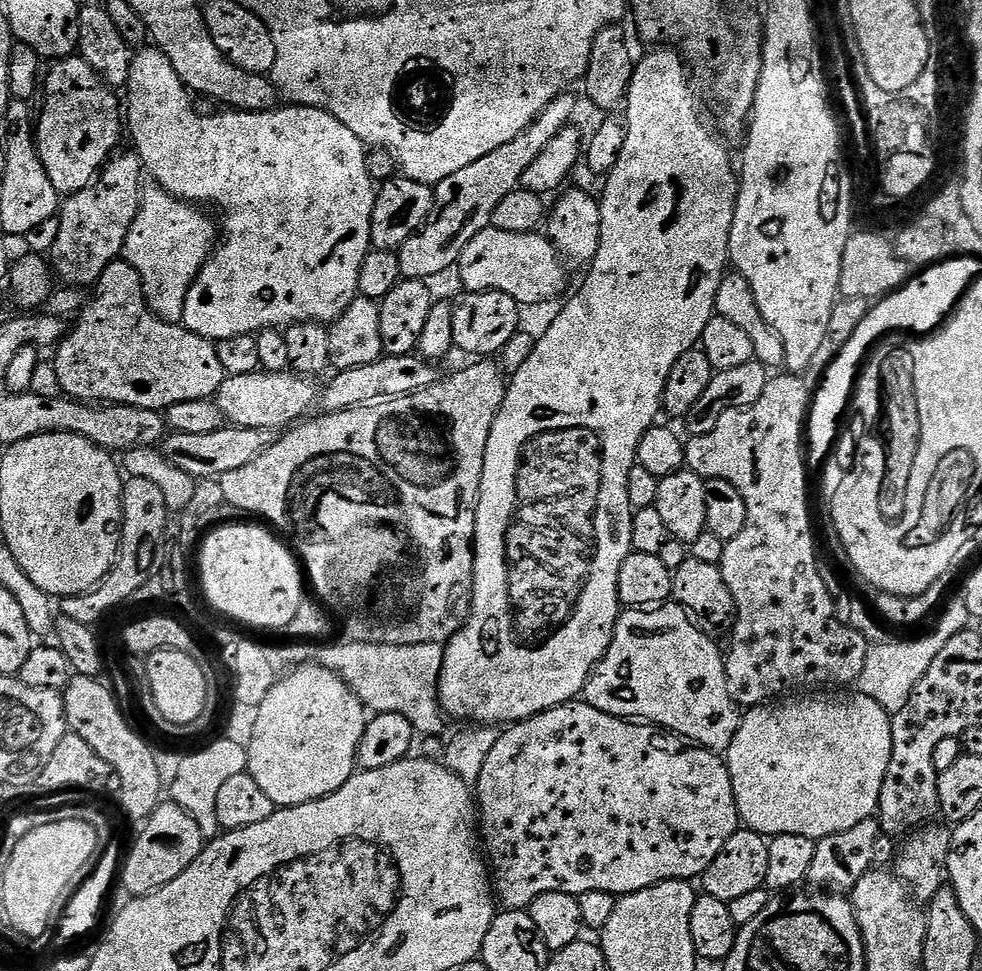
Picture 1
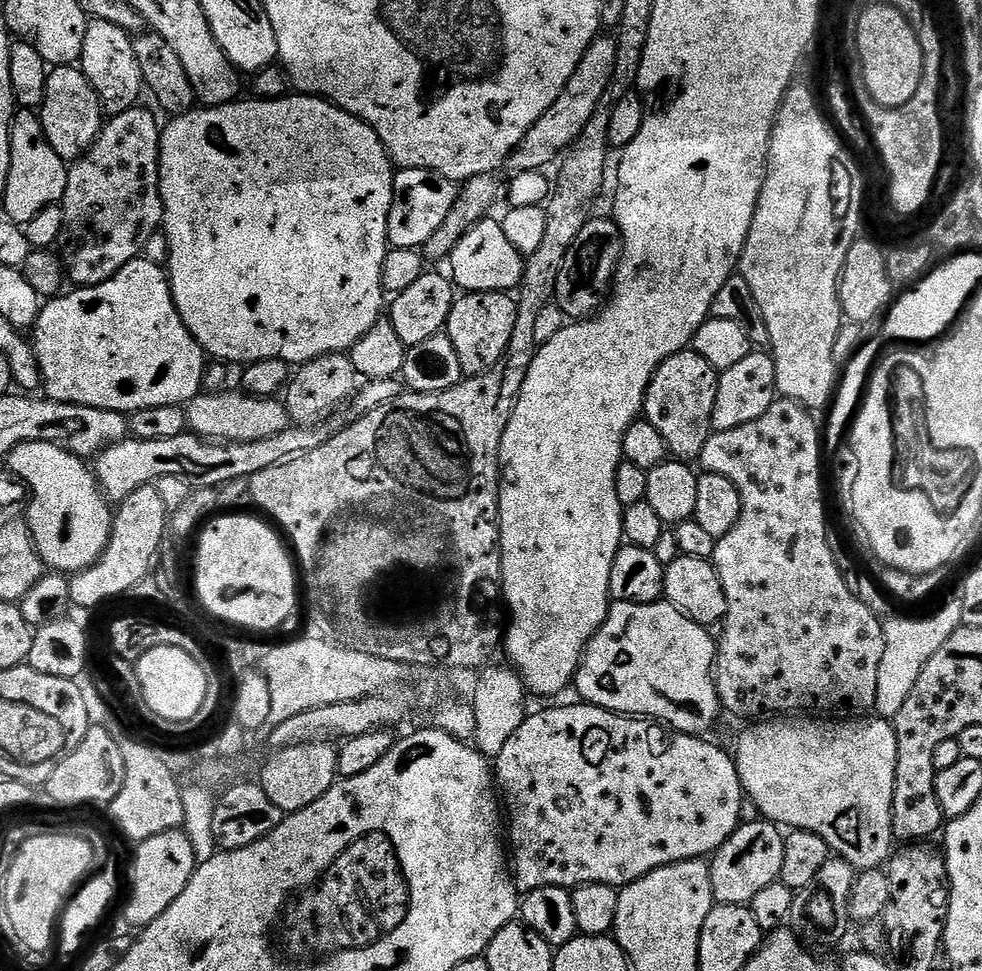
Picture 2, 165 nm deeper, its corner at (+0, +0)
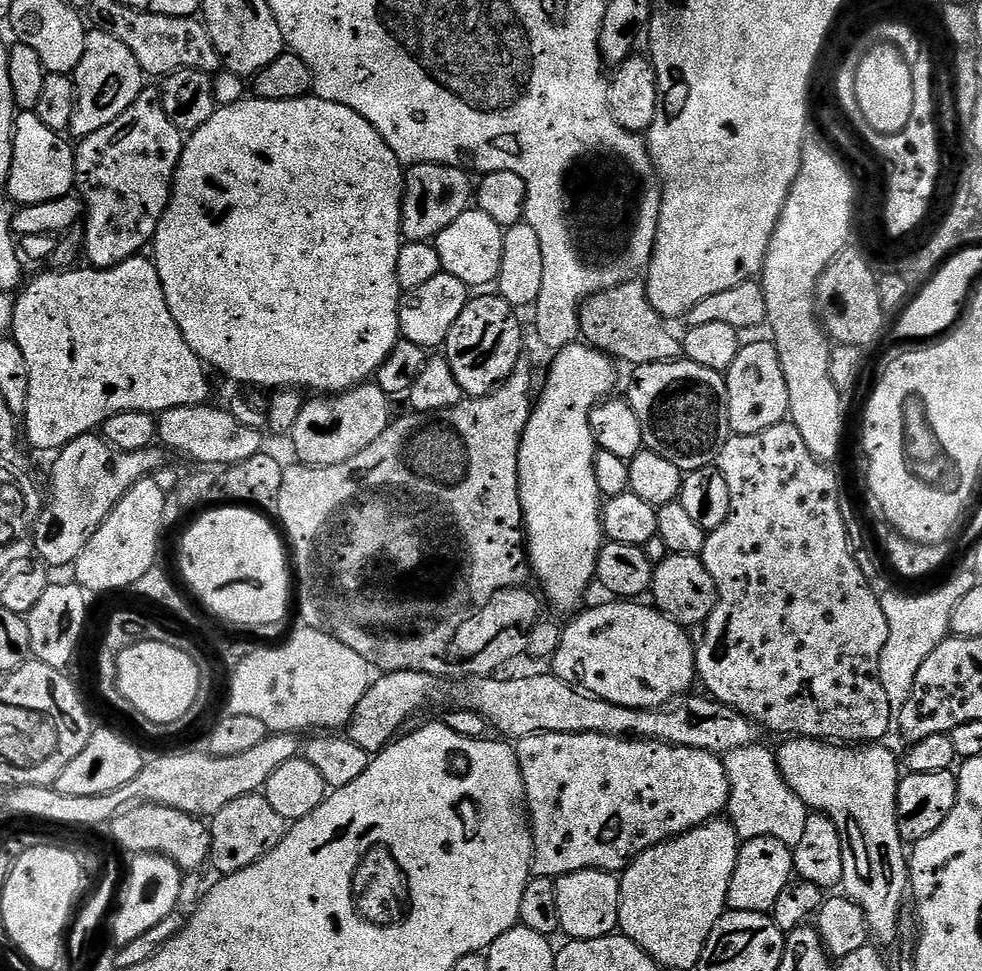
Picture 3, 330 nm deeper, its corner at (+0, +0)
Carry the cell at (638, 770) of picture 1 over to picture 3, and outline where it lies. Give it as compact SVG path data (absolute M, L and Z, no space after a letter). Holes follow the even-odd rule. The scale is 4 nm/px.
M539 732L533 736L519 737L515 745L516 757L522 770L524 798L528 801L528 819L532 825L532 872L536 876L559 878L578 870L597 868L603 872L623 873L624 869L647 848L689 832L708 820L717 819L728 806L728 782L723 759L715 752L703 752L697 748L679 748L676 744L662 744L658 740L603 736L593 732Z

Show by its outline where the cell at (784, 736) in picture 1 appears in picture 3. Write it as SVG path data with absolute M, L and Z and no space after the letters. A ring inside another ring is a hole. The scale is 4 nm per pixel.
M788 738L783 741L784 745L775 753L777 765L780 767L780 774L787 782L791 791L794 792L808 806L813 813L829 816L840 831L840 841L842 842L842 874L846 878L846 895L853 900L864 912L864 917L868 920L868 931L873 937L881 940L879 943L892 944L896 940L896 927L900 924L900 903L910 888L910 856L906 851L903 838L898 834L898 822L896 821L896 791L902 779L902 768L898 763L898 756L891 752L880 742L868 742L863 746L841 746L836 742L825 742L823 740L810 740L807 738Z

